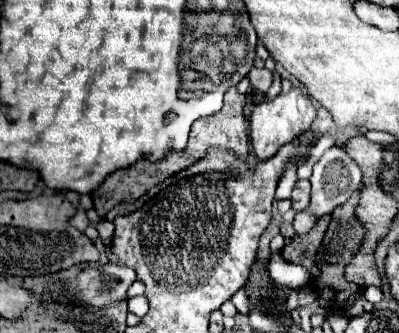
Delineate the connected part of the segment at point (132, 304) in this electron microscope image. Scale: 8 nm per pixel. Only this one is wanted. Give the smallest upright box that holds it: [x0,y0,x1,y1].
[128,296,148,316]

